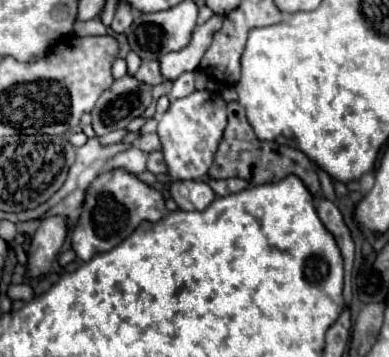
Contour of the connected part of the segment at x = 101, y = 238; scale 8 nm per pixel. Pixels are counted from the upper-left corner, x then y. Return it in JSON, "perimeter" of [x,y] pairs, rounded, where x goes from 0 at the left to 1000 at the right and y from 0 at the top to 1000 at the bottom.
{"perimeter":[[[319,471],[278,476],[257,493],[247,493],[226,532],[221,532],[221,560],[211,577],[211,599],[180,650],[180,678],[185,700],[206,728],[231,728],[242,711],[278,706],[298,695],[319,667],[329,667],[360,622],[406,622],[422,611],[427,571],[422,571],[422,543],[401,532],[396,521],[380,521],[365,510],[350,487],[324,482]]]}

